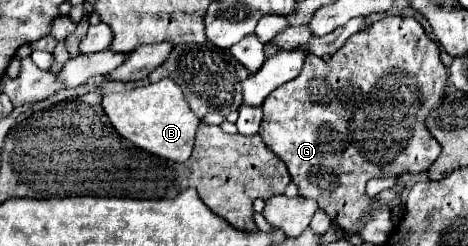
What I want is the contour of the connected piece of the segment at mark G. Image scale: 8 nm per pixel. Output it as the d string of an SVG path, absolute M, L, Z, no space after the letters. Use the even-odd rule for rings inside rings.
M384 16L374 22L372 28L350 36L344 48L328 62L308 54L302 72L294 80L276 88L264 100L260 136L264 144L286 164L292 182L298 186L298 194L316 200L338 228L350 230L372 206L372 200L366 196L368 180L420 174L438 158L440 144L430 136L424 120L440 104L446 80L448 70L440 60L440 48L426 36L420 22L412 16ZM362 104L372 104L370 122L362 122L364 126L370 124L370 128L360 128L356 122Z

